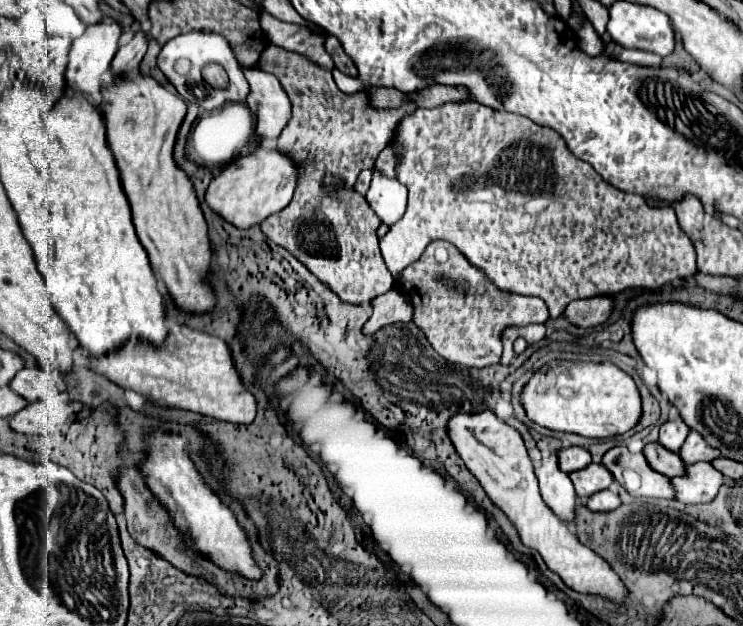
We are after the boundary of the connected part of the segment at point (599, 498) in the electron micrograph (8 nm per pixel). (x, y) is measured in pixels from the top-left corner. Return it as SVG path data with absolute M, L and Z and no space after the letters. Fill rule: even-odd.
M601 490L601 492L595 492L589 496L587 500L587 508L593 510L593 512L611 512L615 510L617 506L621 504L619 496L611 490Z

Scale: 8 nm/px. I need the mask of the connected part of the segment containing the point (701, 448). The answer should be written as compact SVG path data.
M689 432L685 444L681 446L679 450L679 456L685 464L695 464L695 462L713 462L717 456L719 456L719 450L711 448L703 438L701 434L697 432Z

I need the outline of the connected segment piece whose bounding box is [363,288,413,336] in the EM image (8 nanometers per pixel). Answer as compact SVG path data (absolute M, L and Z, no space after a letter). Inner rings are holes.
M391 288L387 294L377 296L373 300L373 314L365 322L363 333L365 336L373 336L377 328L383 328L387 324L409 324L413 320L413 306L407 294L399 288Z

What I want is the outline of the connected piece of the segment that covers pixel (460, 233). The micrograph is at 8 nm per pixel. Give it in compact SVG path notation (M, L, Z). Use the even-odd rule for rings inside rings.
M447 102L445 106L437 106L433 110L417 108L413 114L405 116L397 128L395 144L403 152L401 164L397 166L399 182L403 186L407 186L407 190L409 190L407 212L381 238L381 252L383 252L387 270L391 272L395 284L399 284L399 276L401 276L403 268L407 268L409 262L419 260L423 250L427 248L427 244L433 240L447 240L455 248L459 248L459 252L475 268L483 270L483 274L489 278L489 282L493 282L499 290L507 290L507 292L515 292L515 294L523 294L523 296L539 296L541 300L545 300L551 318L559 318L563 314L565 306L577 298L591 298L591 296L599 296L599 294L619 294L623 290L633 290L633 288L655 290L669 282L685 284L685 282L693 280L693 276L697 272L695 250L691 246L691 240L687 236L683 236L683 230L679 230L679 222L675 218L673 208L651 208L645 204L645 200L641 196L627 194L627 192L611 186L599 174L595 174L593 166L575 158L569 152L569 148L565 146L565 140L551 128L535 126L527 118L521 118L521 116L509 114L509 112L497 112L497 110L485 108L475 102Z

